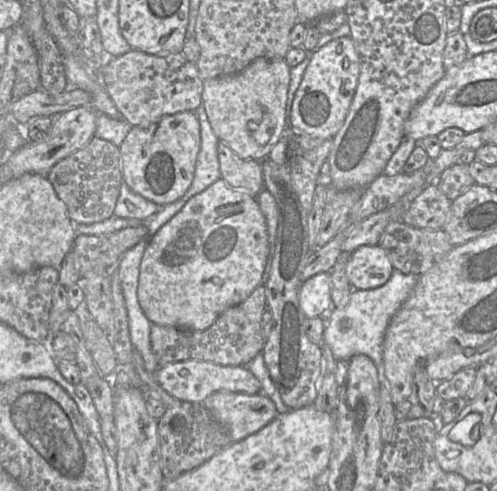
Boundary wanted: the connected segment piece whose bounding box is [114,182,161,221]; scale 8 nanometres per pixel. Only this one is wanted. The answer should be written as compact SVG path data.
M123 182L120 189L120 196L114 210L114 216L147 221L150 217L157 214L160 208L156 203L133 192Z

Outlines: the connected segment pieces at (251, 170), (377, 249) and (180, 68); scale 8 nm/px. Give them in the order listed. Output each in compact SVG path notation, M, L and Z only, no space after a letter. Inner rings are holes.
M224 142L218 143L221 178L234 189L258 196L263 190L261 161L238 156Z
M363 245L351 252L345 272L354 290L368 290L384 285L394 268L379 245Z
M131 49L123 55L107 57L97 72L97 79L112 99L120 117L131 126L147 127L163 116L183 111L196 112L202 106L203 80L195 63L189 62L181 53L152 55Z

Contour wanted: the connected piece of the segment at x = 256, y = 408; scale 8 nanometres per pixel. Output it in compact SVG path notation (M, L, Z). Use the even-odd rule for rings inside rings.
M221 390L208 395L202 404L228 432L232 442L259 431L278 415L273 401L262 393Z

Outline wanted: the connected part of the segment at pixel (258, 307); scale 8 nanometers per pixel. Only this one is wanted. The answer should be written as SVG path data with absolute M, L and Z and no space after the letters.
M260 284L243 302L224 310L213 324L203 331L152 323L151 349L159 366L189 359L208 361L224 366L244 366L259 352L262 353L265 339L261 332L261 320L266 307L265 284Z

